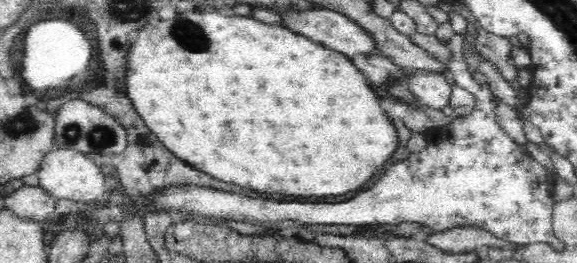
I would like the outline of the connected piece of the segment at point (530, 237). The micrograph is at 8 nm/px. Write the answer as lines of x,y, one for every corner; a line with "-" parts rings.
455,33
445,41
448,51
446,64
451,71
451,79
456,85
471,91
477,99
481,111
473,112
465,119
456,118
447,129
447,137
439,139
439,143
429,143
419,152
411,153
410,156
390,167
391,171
383,175
381,181
377,181
369,191
357,195
355,199
349,199
341,205
295,205
295,203
275,203
268,198
246,199
228,193
216,192
214,189
186,188
183,191
171,189
163,195
148,199
157,206
163,206
175,211
180,217
197,218
204,221
204,217
230,217
237,221
283,221
287,219
300,220
304,223
319,223
319,225
361,225
361,223
389,223
398,224
402,221
410,221
427,225
433,232
442,232
457,226
472,225
491,232
496,237
517,247
552,242
552,207
555,201
551,200
549,187
554,183
554,176
549,175
528,154
527,147
515,145
496,124
492,112
491,99
493,93
490,87
479,86
473,75
467,70
469,65
465,62
462,45
465,35

